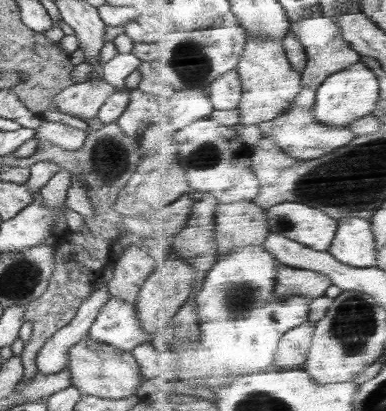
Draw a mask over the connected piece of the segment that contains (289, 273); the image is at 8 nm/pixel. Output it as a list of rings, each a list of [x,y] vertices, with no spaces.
[[[283,264],[278,273],[277,294],[283,301],[294,295],[307,295],[314,299],[325,297],[334,281],[313,269],[294,268]]]

